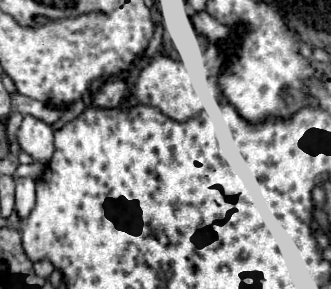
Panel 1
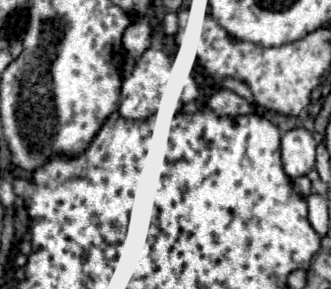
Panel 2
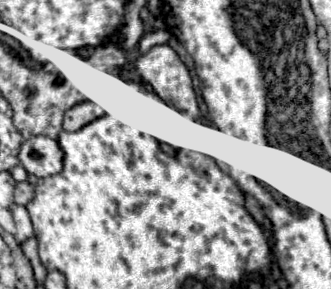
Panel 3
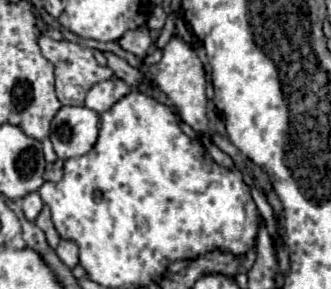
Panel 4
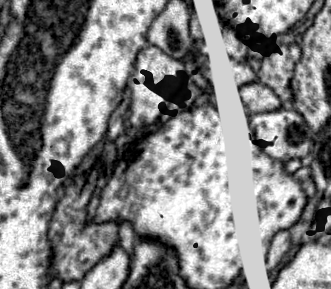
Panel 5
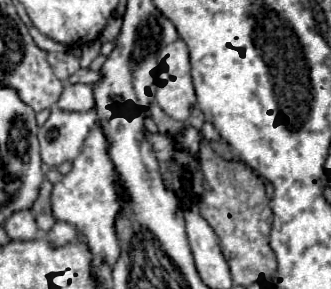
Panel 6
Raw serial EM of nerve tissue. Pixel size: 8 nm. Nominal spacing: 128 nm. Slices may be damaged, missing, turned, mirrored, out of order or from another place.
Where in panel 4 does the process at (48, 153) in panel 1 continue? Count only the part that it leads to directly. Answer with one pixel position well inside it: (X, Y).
(74, 132)

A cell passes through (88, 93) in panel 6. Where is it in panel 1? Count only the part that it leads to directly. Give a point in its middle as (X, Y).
(113, 93)

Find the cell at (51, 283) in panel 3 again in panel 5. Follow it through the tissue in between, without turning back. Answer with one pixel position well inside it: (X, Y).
(279, 248)

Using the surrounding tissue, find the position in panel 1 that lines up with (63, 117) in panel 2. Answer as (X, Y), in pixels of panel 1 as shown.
(264, 107)

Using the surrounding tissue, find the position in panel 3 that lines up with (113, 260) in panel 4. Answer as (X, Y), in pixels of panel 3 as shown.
(99, 281)

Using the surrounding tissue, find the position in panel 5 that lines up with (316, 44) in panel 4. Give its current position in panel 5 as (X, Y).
(17, 40)

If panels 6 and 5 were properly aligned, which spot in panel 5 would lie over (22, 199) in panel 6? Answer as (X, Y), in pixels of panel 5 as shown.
(324, 194)

